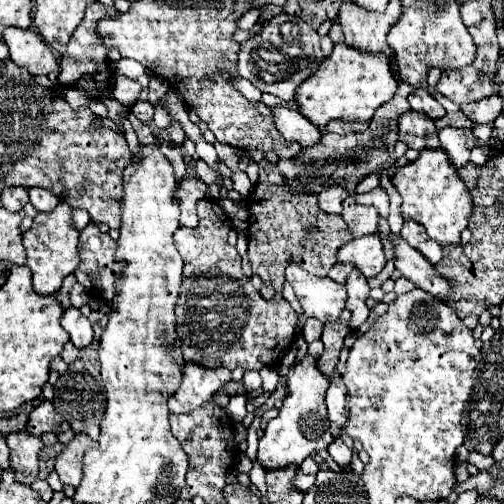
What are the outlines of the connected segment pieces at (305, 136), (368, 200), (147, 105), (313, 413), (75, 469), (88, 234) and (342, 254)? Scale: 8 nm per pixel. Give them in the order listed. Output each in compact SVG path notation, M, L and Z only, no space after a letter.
M277 106L277 108L273 108L273 118L275 118L277 130L287 140L293 140L305 148L309 148L321 140L319 128L315 128L315 124L311 124L303 114L299 114L295 110L289 110L285 106Z
M381 186L371 190L371 192L367 192L367 194L357 194L355 200L359 204L371 204L371 206L375 206L383 218L387 218L387 214L389 214L389 196L387 196L385 188L381 188Z
M135 102L131 106L131 112L143 122L143 124L151 124L153 122L153 104L151 102Z
M305 354L303 360L295 362L287 374L289 394L279 410L279 414L269 420L263 438L259 440L257 460L263 468L283 468L291 464L301 464L315 450L325 450L333 436L329 432L327 408L325 408L325 390L329 386L329 378L323 372L317 372L317 356Z
M77 434L67 446L65 450L57 456L55 460L55 472L59 474L61 482L63 484L69 484L69 486L79 486L79 480L81 480L81 464L83 464L83 454L87 448L95 448L97 442L93 442L91 438L87 438L85 434Z
M87 224L79 236L79 268L75 278L101 302L111 302L113 284L123 264L117 260L117 242L95 224Z
M377 234L353 238L345 246L337 250L337 260L339 262L351 262L355 268L363 272L365 278L371 278L383 270L387 264L383 244Z

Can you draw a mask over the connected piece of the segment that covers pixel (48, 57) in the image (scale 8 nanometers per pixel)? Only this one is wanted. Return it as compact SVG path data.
M7 28L3 40L9 46L11 60L23 68L27 68L33 76L49 74L59 68L57 58L53 56L51 48L41 42L39 34L33 30L19 30Z

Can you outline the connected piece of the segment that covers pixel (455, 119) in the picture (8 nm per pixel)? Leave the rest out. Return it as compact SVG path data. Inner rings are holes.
M436 89L429 90L430 94L445 108L446 114L443 118L435 120L435 128L445 128L445 126L452 126L455 128L471 128L473 122L467 120L467 116L463 116L460 107L455 103L451 102L449 99L445 98Z

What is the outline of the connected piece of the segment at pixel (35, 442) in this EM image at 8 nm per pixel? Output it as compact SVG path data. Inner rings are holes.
M17 430L7 434L7 444L11 450L9 462L17 480L23 484L33 484L39 472L39 452L45 446L41 436L33 436L27 430Z

